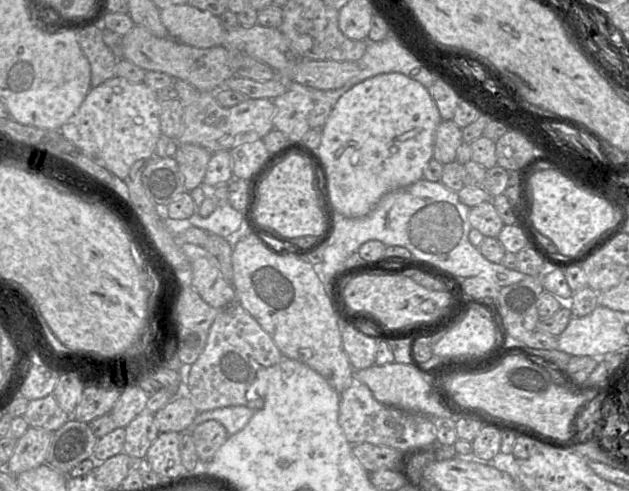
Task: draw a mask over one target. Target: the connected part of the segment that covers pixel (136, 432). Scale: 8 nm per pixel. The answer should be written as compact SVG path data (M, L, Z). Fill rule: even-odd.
M145 408L125 427L123 453L134 459L145 460L149 447L160 434L154 414Z

